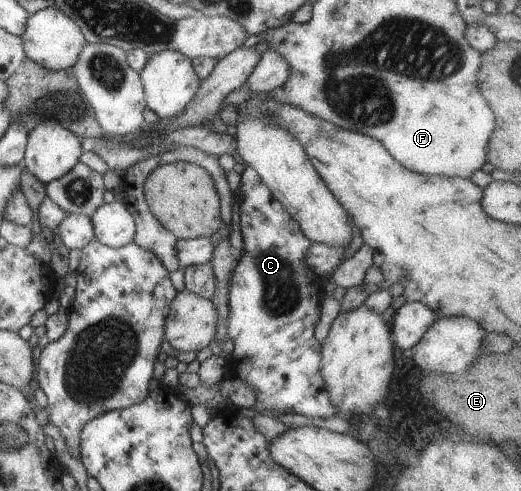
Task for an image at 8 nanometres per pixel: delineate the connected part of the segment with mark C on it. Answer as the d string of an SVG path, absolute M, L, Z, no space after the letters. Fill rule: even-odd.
M246 166L240 178L240 227L244 253L230 280L228 339L232 340L234 350L227 361L225 377L248 382L262 408L281 414L302 414L308 418L330 418L336 414L337 408L334 408L320 374L321 342L315 337L326 279L318 278L307 268L305 260L312 243L284 206L275 200L256 170Z

